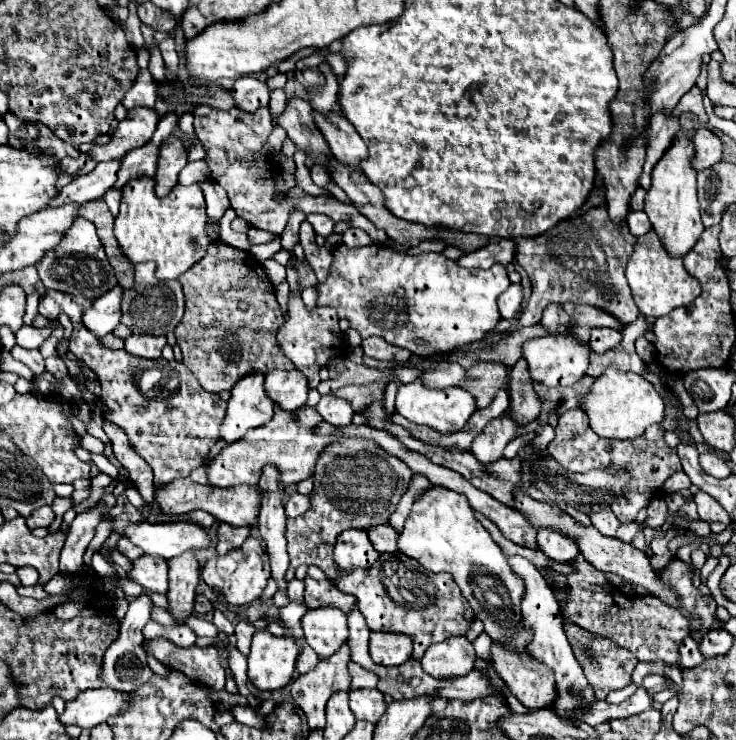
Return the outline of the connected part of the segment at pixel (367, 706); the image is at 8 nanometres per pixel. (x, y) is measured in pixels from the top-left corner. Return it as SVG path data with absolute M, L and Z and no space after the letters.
M354 690L350 692L350 710L358 720L366 720L376 724L386 710L384 694L374 690Z

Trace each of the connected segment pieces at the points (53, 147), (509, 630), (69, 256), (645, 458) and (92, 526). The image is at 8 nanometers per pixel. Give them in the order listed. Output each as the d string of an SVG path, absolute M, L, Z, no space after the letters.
M8 112L4 116L4 122L10 128L10 138L8 138L8 146L12 148L26 148L30 152L46 152L50 150L50 156L56 160L62 160L66 156L78 158L80 152L64 142L60 142L60 138L56 138L56 134L52 134L52 130L48 130L48 126L44 124L30 124L30 122L22 122L18 120L12 112Z
M432 486L422 500L414 502L406 518L398 546L402 554L420 562L428 572L450 572L462 596L470 602L476 618L484 624L484 632L510 650L522 654L532 642L532 630L524 628L520 602L524 598L524 580L510 568L500 546L490 538L488 530L474 518L464 494L452 494Z
M76 218L72 222L72 226L64 232L60 244L56 248L52 248L50 252L46 252L40 262L36 262L36 270L38 270L42 284L48 290L66 292L72 296L80 294L88 300L98 298L100 294L108 292L110 288L114 288L118 284L116 276L112 274L112 268L108 264L108 258L104 254L104 248L100 246L100 240L96 238L96 228L92 226L92 222L88 222L84 218Z
M580 408L568 410L560 416L556 430L556 438L550 442L548 452L556 458L558 464L566 468L570 474L588 472L588 470L626 470L630 474L628 484L624 486L622 494L610 504L610 510L616 514L620 524L630 524L636 514L650 504L654 496L662 492L664 482L678 470L680 458L676 454L676 448L670 448L664 440L664 428L660 424L652 424L646 428L646 432L634 440L608 440L592 434L592 428L588 426L588 418L584 418L584 412Z
M100 502L94 508L78 514L74 518L74 522L70 524L70 532L66 536L66 544L60 554L60 574L70 576L82 568L82 556L84 556L90 540L94 538L96 526L100 524L102 516L108 510L110 510L110 506L106 502Z

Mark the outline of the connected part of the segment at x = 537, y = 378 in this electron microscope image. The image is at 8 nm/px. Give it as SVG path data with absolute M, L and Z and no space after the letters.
M570 334L568 336L542 336L542 338L532 338L522 344L522 358L528 364L530 378L538 384L544 386L572 386L578 382L586 368L588 368L588 356L590 356L590 346L574 340Z

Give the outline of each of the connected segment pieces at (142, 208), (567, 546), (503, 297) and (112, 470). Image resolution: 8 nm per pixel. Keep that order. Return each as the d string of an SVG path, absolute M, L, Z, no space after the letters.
M138 178L122 190L120 214L116 218L116 240L122 254L132 262L156 262L156 278L178 278L190 270L212 244L206 232L208 216L204 194L198 184L176 184L168 196L156 198L154 180Z
M540 530L536 536L536 544L548 558L556 562L572 562L578 556L574 542L568 542L568 538L552 534L550 530Z
M510 284L510 288L506 292L502 292L496 302L498 302L500 318L514 318L520 312L522 286L520 284Z
M91 453L94 463L97 465L99 470L105 472L113 479L117 478L118 469L104 456L99 454Z

